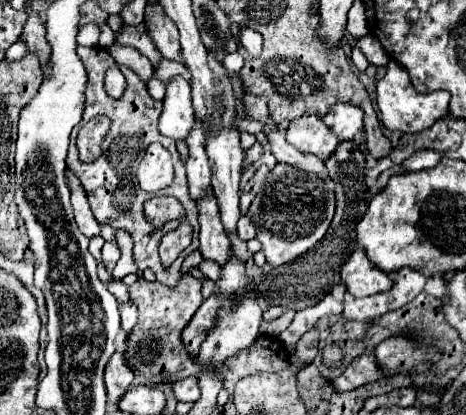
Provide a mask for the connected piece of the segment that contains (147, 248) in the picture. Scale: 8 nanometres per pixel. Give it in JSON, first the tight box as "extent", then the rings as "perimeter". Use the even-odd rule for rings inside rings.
{"extent":[68,46,200,286],"perimeter":[[[78,46],[76,48],[84,68],[86,68],[86,74],[88,74],[88,80],[86,80],[86,108],[84,108],[84,116],[82,116],[82,122],[86,124],[90,118],[98,116],[98,114],[106,114],[108,118],[112,118],[112,128],[102,144],[102,156],[98,160],[94,160],[92,164],[84,164],[80,158],[78,158],[78,150],[76,150],[76,134],[78,130],[74,130],[74,134],[70,136],[70,150],[68,150],[68,166],[78,172],[78,178],[82,180],[84,184],[84,190],[86,190],[86,196],[88,196],[88,202],[90,202],[90,208],[94,212],[94,218],[98,222],[104,222],[104,224],[110,224],[114,230],[122,228],[122,230],[128,230],[134,238],[134,262],[140,270],[144,268],[152,268],[154,274],[156,274],[156,280],[160,280],[162,284],[166,286],[174,286],[180,278],[180,266],[184,262],[184,258],[194,252],[196,248],[199,248],[199,231],[200,226],[198,223],[198,209],[196,204],[192,202],[190,194],[188,194],[188,178],[186,178],[186,168],[180,160],[180,154],[176,150],[176,144],[172,142],[172,138],[166,138],[160,134],[158,130],[158,118],[160,118],[160,112],[162,112],[162,102],[154,100],[150,94],[148,94],[148,88],[146,84],[126,66],[120,66],[120,72],[126,76],[126,90],[122,94],[122,98],[112,98],[106,94],[106,88],[104,88],[104,74],[108,68],[116,66],[114,58],[110,56],[110,52],[102,46]],[[152,142],[160,142],[164,148],[170,150],[172,154],[172,162],[174,162],[174,168],[176,168],[176,174],[174,174],[174,182],[166,188],[166,192],[160,192],[160,194],[170,194],[174,198],[180,200],[185,210],[186,222],[193,228],[192,242],[176,260],[172,266],[164,268],[162,262],[160,262],[160,256],[158,256],[158,246],[160,246],[160,240],[164,234],[176,230],[180,226],[181,221],[170,220],[166,224],[162,224],[160,228],[156,228],[144,214],[144,202],[148,198],[152,198],[154,194],[146,194],[140,186],[138,186],[138,180],[136,180],[136,170],[138,170],[138,164],[142,160],[142,154],[144,150],[152,144]]]}

